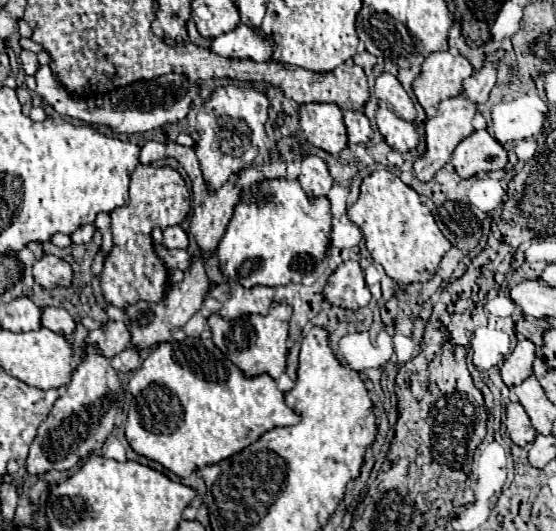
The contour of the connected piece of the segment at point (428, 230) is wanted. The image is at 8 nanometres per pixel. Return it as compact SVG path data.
M386 169L364 177L360 185L360 197L348 209L348 217L360 227L372 261L380 263L386 275L400 285L428 281L444 253L452 247L450 241L440 233L428 209L428 197L418 195L414 189L402 183L398 175Z

